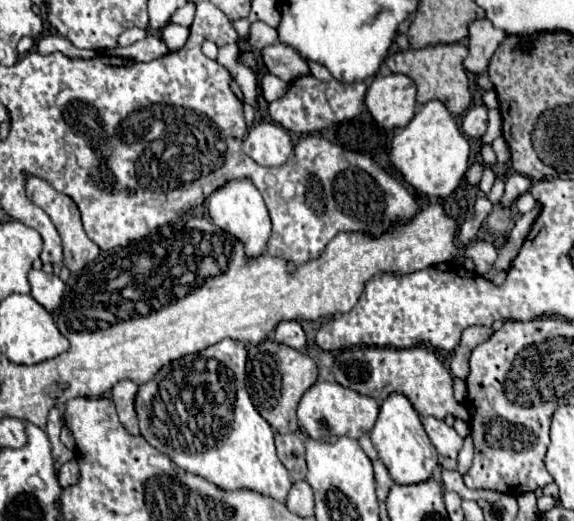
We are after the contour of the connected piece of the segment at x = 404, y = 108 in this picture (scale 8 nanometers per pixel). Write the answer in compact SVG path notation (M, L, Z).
M405 74L375 76L367 88L365 106L383 128L403 128L417 110L415 82Z

